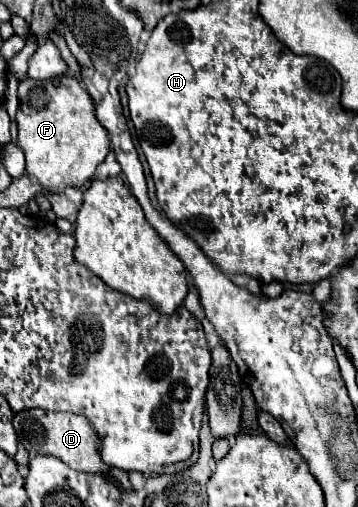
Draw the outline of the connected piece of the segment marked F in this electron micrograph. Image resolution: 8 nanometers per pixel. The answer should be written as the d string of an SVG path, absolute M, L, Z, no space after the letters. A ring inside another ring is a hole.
M25 77L19 81L17 97L17 145L25 153L27 175L37 179L49 193L63 193L67 187L81 187L85 181L91 181L97 165L103 163L109 153L109 137L97 121L93 101L81 81L63 77L57 79L57 83L41 83Z

